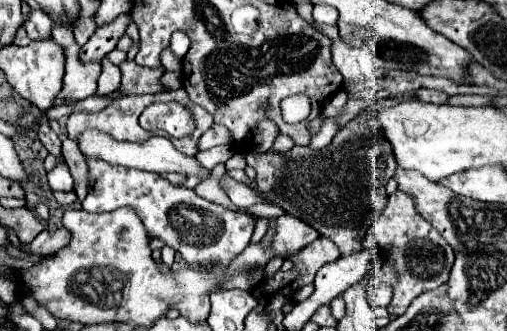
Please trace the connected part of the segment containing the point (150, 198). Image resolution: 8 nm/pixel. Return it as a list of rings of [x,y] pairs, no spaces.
[[[87,157],[89,173],[95,173],[91,189],[83,199],[83,209],[89,213],[115,211],[119,207],[131,207],[143,221],[151,237],[159,237],[165,245],[173,247],[181,257],[195,269],[213,269],[227,267],[231,259],[237,257],[253,235],[255,221],[247,211],[231,211],[211,201],[205,201],[195,195],[195,191],[185,187],[175,187],[159,173],[147,173],[131,167],[111,165],[97,157]]]

